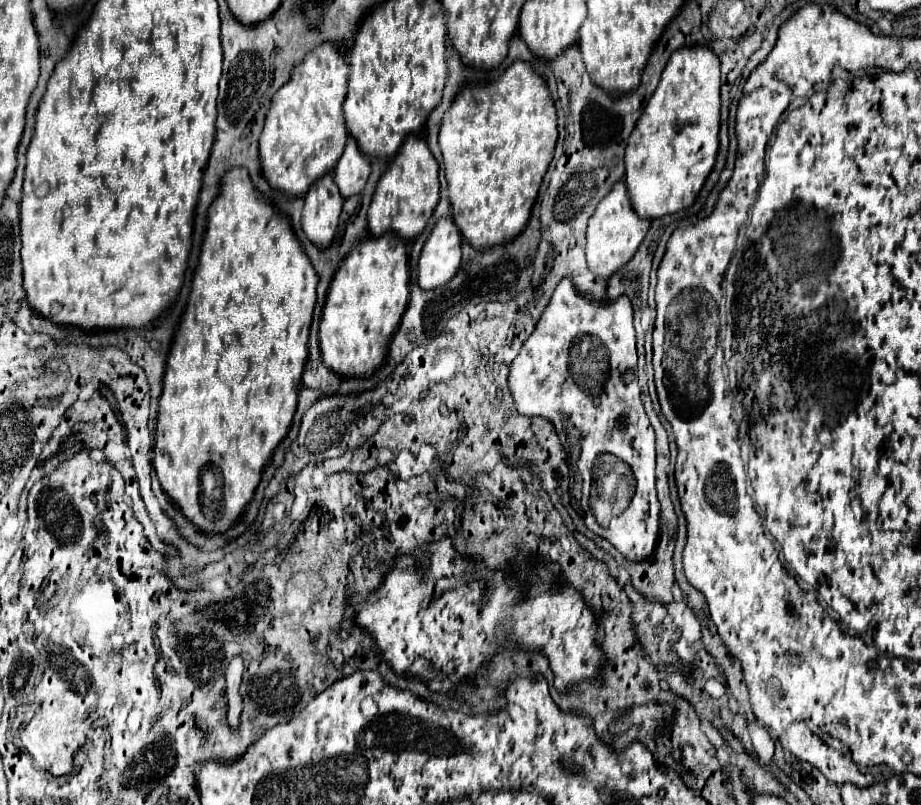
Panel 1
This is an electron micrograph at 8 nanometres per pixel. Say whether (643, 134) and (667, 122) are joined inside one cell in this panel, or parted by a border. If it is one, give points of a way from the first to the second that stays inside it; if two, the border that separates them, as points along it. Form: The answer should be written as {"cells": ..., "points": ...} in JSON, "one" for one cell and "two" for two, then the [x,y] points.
{"cells":"one","points":[[655,125]]}

